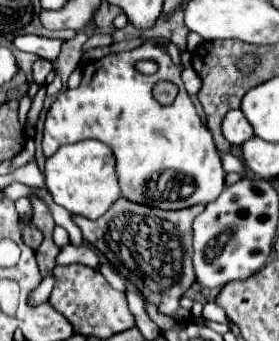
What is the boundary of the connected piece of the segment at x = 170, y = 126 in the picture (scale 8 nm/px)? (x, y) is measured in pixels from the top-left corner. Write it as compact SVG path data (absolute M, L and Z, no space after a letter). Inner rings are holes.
M151 38L151 40L145 40L143 46L131 52L113 52L113 54L107 54L103 60L87 62L81 68L81 74L83 74L83 80L79 88L61 92L47 112L45 134L43 134L43 152L47 158L53 156L65 144L75 144L85 139L101 140L111 146L117 158L117 176L119 176L121 196L125 196L131 202L155 206L161 210L181 210L195 204L209 204L213 198L219 196L219 192L223 192L225 170L221 166L221 158L219 158L213 134L201 122L199 114L195 114L195 106L181 82L179 66L171 62L167 48L163 48L159 40ZM137 58L153 60L159 66L157 72L151 76L137 72L133 66L135 62L139 62ZM159 80L169 80L179 86L179 94L171 106L161 106L151 94L151 88Z

